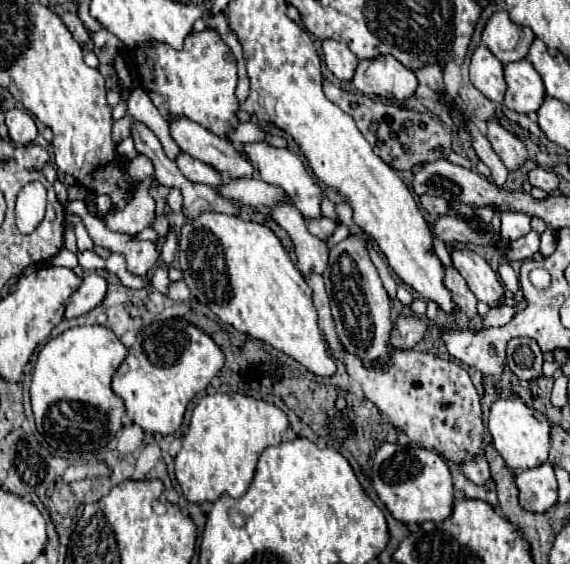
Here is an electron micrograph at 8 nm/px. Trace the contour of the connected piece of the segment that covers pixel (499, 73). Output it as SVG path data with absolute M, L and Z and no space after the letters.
M478 46L476 52L472 54L470 80L488 100L494 102L504 100L504 90L506 90L504 64L484 46Z

